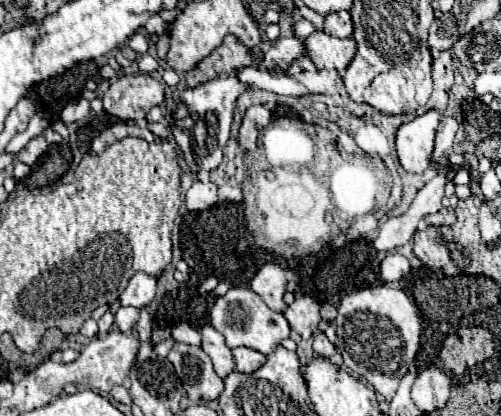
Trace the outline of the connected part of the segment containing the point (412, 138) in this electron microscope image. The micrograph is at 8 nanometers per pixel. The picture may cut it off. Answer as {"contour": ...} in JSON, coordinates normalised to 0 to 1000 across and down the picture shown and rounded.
{"contour":[[[852,267],[840,281],[808,296],[792,315],[792,377],[808,411],[844,416],[860,392],[868,315],[876,300],[876,272]]]}

